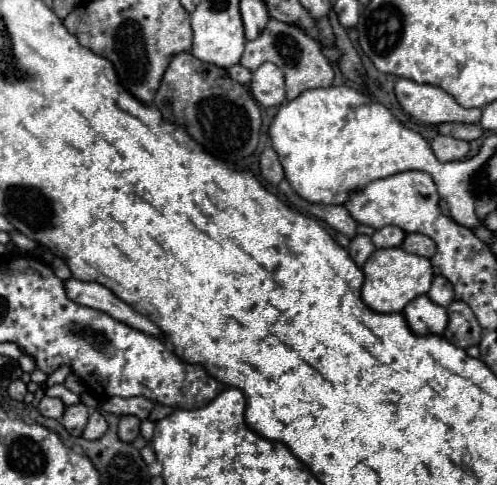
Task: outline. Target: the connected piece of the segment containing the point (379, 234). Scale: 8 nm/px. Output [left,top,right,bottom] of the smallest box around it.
[371,226,405,248]

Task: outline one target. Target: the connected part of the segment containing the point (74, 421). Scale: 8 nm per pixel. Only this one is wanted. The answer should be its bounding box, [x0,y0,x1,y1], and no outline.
[61,404,89,436]

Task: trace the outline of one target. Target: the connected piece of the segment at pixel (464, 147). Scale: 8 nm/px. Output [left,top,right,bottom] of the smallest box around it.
[431,134,469,162]

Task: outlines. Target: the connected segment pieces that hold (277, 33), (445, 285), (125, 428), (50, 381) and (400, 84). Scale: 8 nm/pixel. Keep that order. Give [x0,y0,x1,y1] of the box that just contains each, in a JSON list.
[[241,20,335,100],[427,276,453,308],[119,416,141,442],[45,366,71,388],[395,78,481,124]]

